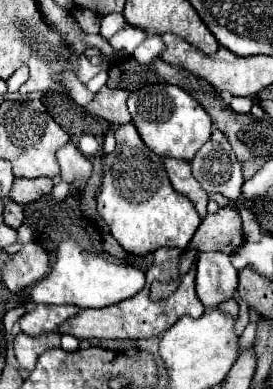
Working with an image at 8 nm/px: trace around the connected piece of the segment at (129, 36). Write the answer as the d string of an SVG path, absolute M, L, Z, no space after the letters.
M125 27L123 31L115 33L115 35L109 39L109 43L111 43L111 47L113 47L115 51L125 51L127 55L131 55L131 53L135 51L135 47L137 47L145 37L147 37L147 33L135 29L135 27Z

